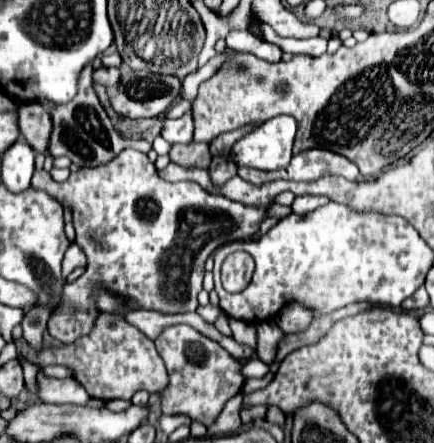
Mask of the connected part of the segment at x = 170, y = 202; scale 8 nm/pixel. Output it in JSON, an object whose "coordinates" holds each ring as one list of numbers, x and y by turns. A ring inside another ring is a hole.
{"coordinates":[[126,148,120,152,120,156,116,156,110,164,106,166,98,166,98,168,80,168,78,172,72,172,70,178,64,182,64,184,58,184,50,178,50,174,46,174,44,170,40,172,34,172,34,178,32,178,32,186,36,188,42,188,46,190,50,196,54,196,58,202,64,202,72,208,72,216,74,216,74,228,76,228,76,244,84,250,86,258,88,258,88,266,86,266,86,272,74,282,74,284,68,284,68,288,64,288,64,302,66,306,62,304,48,320,48,332,52,338,60,340,60,342,74,342,76,338,84,336,90,332,92,328,92,322,94,322,94,314,98,314,98,310,92,306,92,294,90,294,90,286,96,284,96,282,102,282,108,290,116,292,116,294,122,294,122,296,128,296,128,298,134,298,140,302,140,306,144,310,160,310,160,312,166,312,166,314,174,314,174,312,194,312,198,308,198,292,202,290,202,276,204,276,204,262,206,258,222,244,226,242,234,242,234,240,252,240,258,232,260,232,260,224,264,222,266,218,266,212,268,208,274,204,270,202,268,206,246,206,246,204,240,204,240,202,234,202,234,200,228,200,224,196,212,196,208,194,206,190,202,190,200,184,196,182,190,182,190,180,182,180,182,182,168,182,164,180,162,176,158,176,158,170,156,166,148,160,146,154,138,152,138,150,132,150,132,148]]}

